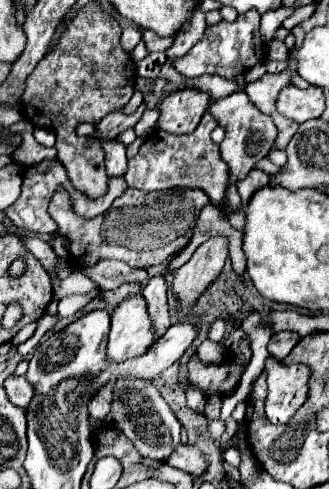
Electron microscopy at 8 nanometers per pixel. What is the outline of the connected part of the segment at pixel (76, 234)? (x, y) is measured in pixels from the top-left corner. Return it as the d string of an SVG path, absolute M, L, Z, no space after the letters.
M57 188L49 204L49 214L59 226L57 234L69 240L69 264L85 270L99 260L115 258L123 260L131 268L147 268L165 262L189 242L197 214L205 204L209 204L209 198L197 188L175 188L169 192L143 192L127 188L105 214L87 220L71 208L69 192L65 188Z

